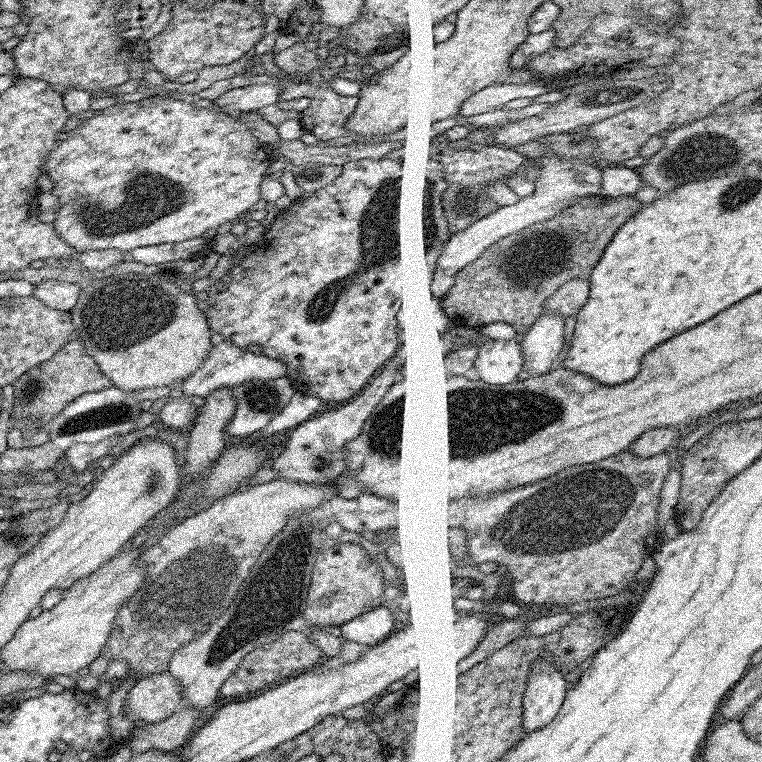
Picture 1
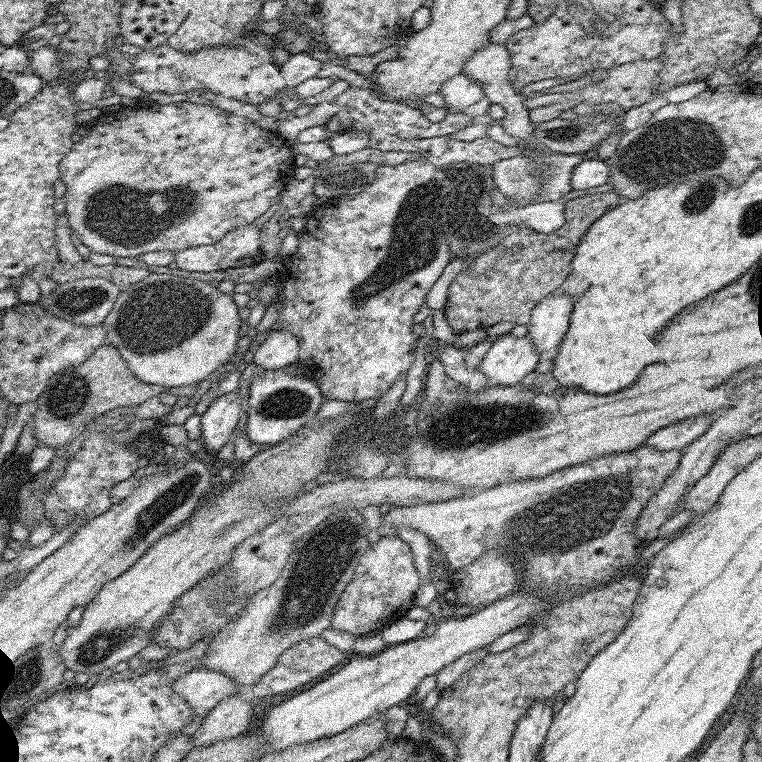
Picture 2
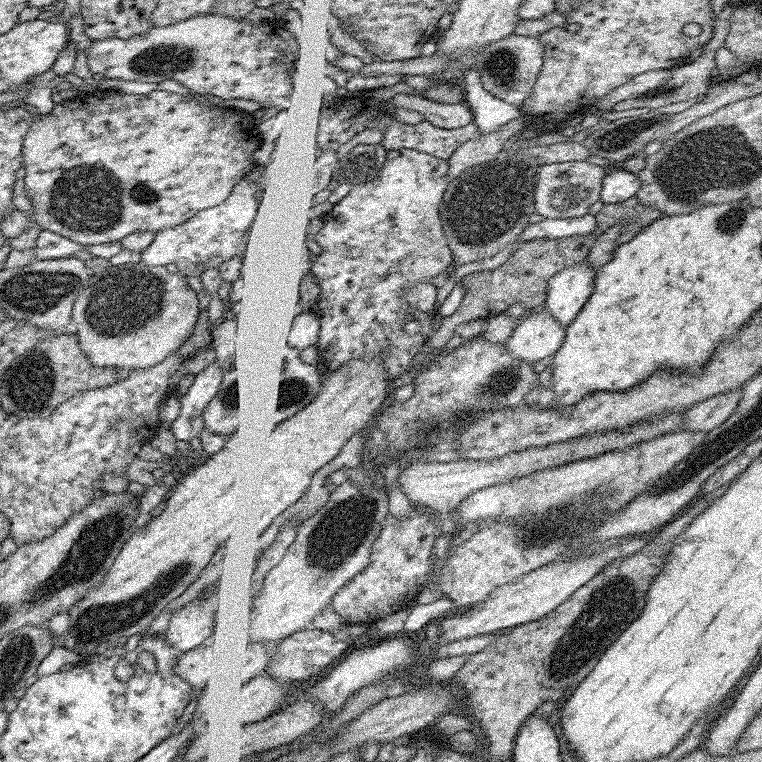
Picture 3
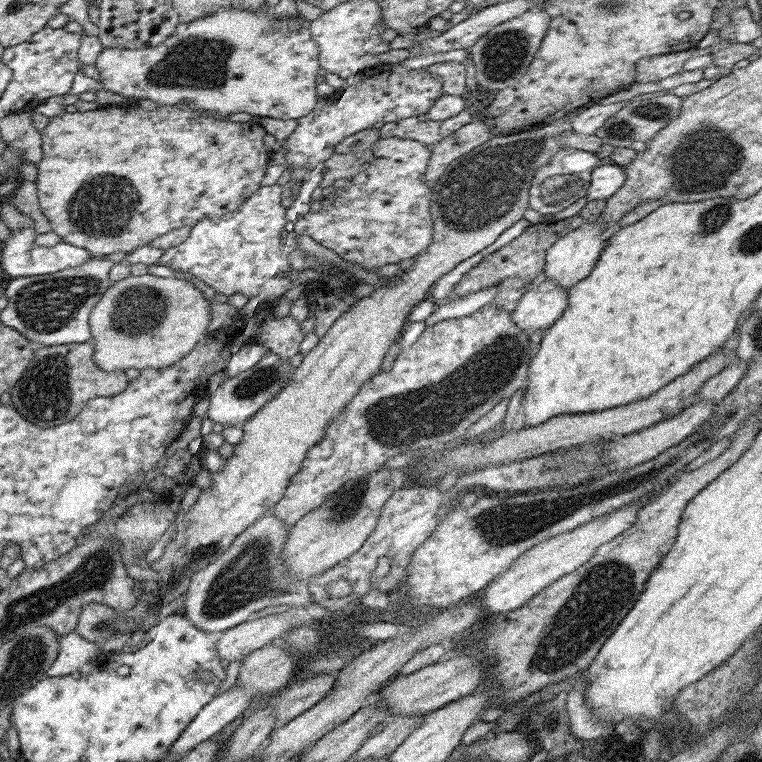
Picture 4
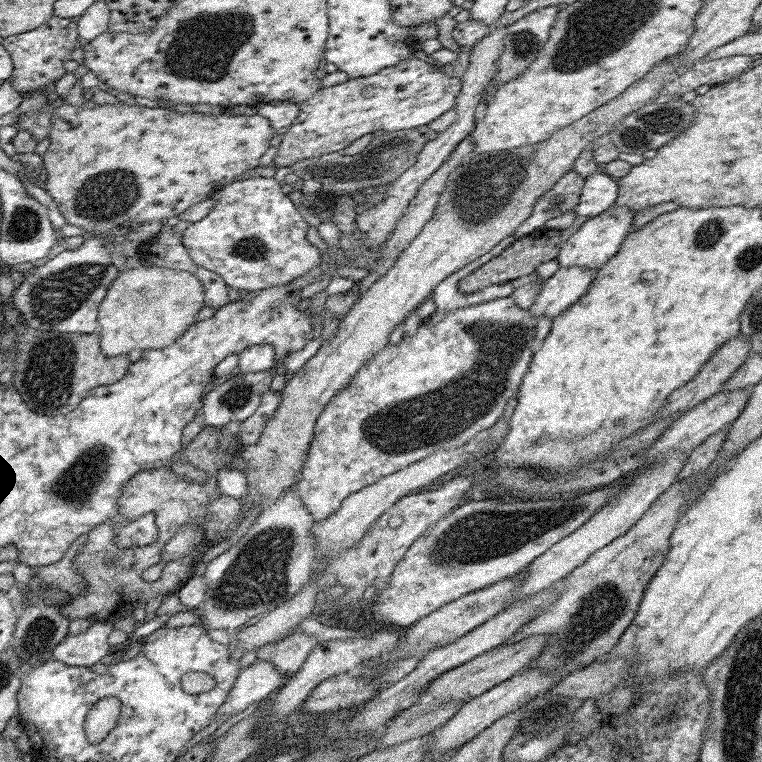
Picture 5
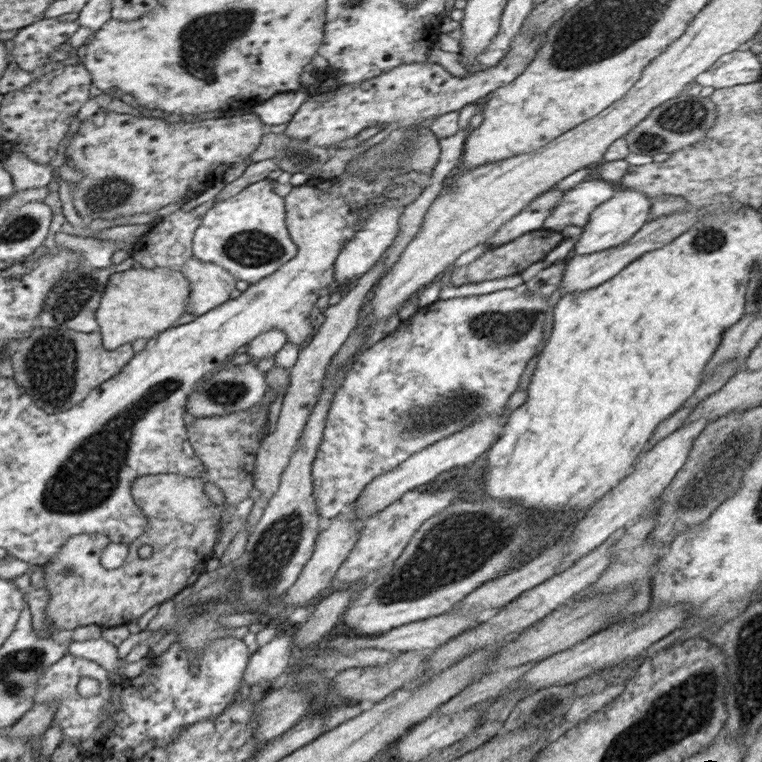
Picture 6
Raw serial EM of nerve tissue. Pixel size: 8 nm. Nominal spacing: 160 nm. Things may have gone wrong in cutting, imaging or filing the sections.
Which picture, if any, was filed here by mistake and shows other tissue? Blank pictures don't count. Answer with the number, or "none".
none

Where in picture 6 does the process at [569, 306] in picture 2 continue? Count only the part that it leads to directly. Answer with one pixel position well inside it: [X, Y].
[613, 223]

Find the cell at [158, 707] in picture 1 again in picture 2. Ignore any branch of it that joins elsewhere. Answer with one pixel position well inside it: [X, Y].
[203, 689]

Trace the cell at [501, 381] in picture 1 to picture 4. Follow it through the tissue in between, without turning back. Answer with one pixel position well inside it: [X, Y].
[541, 308]

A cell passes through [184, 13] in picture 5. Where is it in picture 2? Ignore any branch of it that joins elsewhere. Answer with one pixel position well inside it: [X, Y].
[235, 71]

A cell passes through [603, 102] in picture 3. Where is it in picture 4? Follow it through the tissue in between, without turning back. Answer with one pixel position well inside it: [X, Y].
[653, 69]

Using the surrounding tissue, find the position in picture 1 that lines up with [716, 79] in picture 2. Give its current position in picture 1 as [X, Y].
[753, 87]

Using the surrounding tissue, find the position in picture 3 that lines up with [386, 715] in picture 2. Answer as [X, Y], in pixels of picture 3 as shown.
[391, 709]

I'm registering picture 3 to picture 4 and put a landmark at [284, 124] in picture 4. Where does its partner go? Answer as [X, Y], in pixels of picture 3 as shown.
[273, 113]

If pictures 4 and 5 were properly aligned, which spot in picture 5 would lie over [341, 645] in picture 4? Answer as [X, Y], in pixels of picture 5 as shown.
[338, 654]

